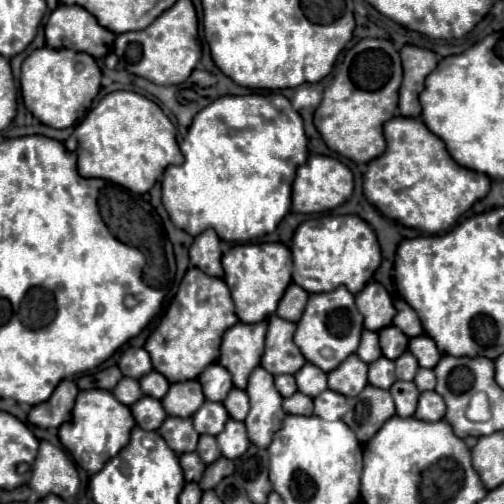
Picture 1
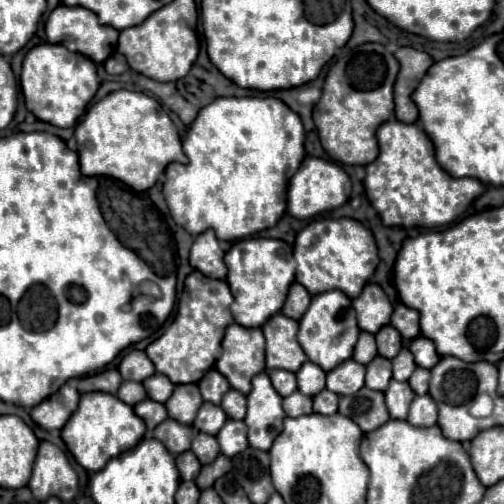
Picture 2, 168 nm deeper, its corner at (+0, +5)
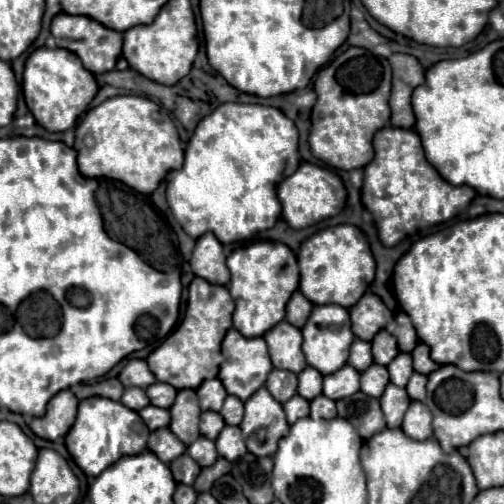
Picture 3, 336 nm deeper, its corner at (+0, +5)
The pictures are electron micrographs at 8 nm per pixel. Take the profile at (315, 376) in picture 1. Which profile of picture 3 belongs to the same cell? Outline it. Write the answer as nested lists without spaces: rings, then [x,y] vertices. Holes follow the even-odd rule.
[[[307,366],[307,368],[299,374],[297,394],[303,396],[303,398],[307,398],[307,400],[311,400],[311,398],[319,396],[321,390],[323,390],[323,376],[321,376],[315,368]]]

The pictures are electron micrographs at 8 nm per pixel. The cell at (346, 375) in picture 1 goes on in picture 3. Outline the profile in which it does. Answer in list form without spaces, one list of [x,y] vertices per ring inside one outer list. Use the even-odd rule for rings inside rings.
[[[345,364],[341,370],[337,370],[335,374],[325,376],[323,382],[323,394],[331,400],[341,400],[347,398],[351,394],[355,394],[359,390],[359,372]]]

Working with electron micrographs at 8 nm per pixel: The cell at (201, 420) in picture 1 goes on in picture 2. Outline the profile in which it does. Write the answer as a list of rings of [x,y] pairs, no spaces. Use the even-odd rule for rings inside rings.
[[[203,402],[203,406],[197,412],[197,418],[195,418],[193,426],[201,432],[217,434],[223,428],[225,420],[227,420],[227,414],[223,412],[221,406],[211,406],[211,402]]]

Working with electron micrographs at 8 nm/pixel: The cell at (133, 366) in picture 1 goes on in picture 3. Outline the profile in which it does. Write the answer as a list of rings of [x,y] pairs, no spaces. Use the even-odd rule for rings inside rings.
[[[133,358],[133,360],[129,360],[125,364],[125,368],[119,374],[119,380],[123,382],[125,388],[133,388],[135,386],[135,388],[143,388],[143,390],[157,382],[155,376],[151,374],[147,362],[145,360],[137,360],[137,358]]]

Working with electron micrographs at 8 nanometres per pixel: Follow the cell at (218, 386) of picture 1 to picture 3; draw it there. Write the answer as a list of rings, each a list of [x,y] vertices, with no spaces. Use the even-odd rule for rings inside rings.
[[[213,378],[213,380],[205,380],[199,388],[197,388],[197,396],[199,396],[199,406],[201,410],[215,410],[219,412],[225,398],[227,398],[227,392],[221,384],[221,380]]]

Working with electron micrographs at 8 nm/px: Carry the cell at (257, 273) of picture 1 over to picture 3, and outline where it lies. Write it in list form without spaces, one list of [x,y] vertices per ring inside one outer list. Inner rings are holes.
[[[251,242],[233,250],[227,258],[227,266],[231,270],[229,292],[235,300],[233,328],[245,338],[263,336],[267,330],[271,330],[271,326],[285,318],[285,306],[291,294],[299,288],[299,268],[295,254],[283,242]]]

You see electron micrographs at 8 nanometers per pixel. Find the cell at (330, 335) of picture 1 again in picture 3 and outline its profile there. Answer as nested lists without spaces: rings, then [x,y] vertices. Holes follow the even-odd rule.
[[[325,304],[325,306],[313,306],[313,312],[303,326],[303,354],[307,358],[307,364],[319,370],[323,376],[333,374],[335,370],[343,368],[349,358],[351,342],[355,340],[351,332],[349,314],[343,306],[337,304]]]

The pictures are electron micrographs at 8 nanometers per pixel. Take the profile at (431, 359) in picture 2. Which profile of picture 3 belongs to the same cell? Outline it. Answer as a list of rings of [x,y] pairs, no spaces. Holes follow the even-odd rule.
[[[417,344],[415,346],[415,350],[411,352],[411,356],[413,356],[413,368],[415,368],[415,372],[419,372],[419,374],[429,374],[429,372],[433,372],[433,370],[437,370],[439,368],[439,364],[435,362],[435,360],[431,360],[431,356],[429,356],[429,346],[427,344]]]

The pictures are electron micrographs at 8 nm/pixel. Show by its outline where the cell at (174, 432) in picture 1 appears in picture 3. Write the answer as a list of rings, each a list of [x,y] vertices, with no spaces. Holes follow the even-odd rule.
[[[161,428],[161,430],[151,432],[151,436],[149,436],[149,450],[161,462],[169,464],[179,454],[185,454],[185,444],[179,442],[179,438],[175,438],[175,434],[171,434],[169,428]]]

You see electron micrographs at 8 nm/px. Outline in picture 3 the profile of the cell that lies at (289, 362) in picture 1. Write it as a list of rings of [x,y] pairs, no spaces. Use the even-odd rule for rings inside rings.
[[[287,320],[279,322],[273,330],[269,330],[265,336],[265,342],[269,346],[269,354],[271,354],[271,362],[275,368],[281,370],[289,370],[299,374],[301,370],[305,370],[307,362],[301,350],[301,330],[291,326]]]

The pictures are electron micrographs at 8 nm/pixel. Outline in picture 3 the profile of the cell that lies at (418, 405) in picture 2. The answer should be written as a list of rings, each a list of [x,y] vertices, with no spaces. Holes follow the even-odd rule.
[[[411,402],[405,418],[403,418],[403,426],[401,430],[415,440],[427,440],[433,436],[431,430],[431,412],[427,410],[427,406],[423,402]]]

